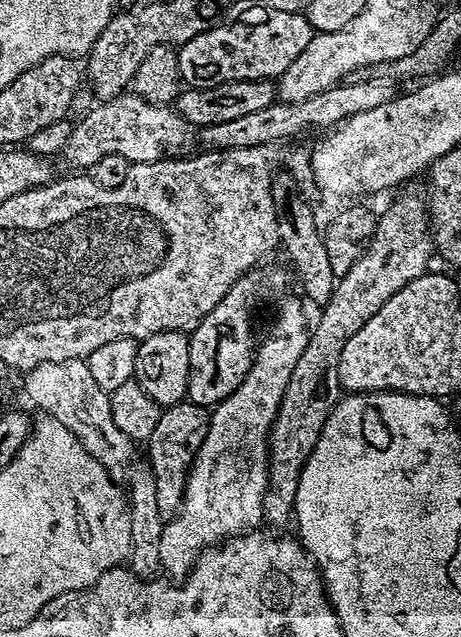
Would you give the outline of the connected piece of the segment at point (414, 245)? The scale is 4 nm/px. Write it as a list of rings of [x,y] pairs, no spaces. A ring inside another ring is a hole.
[[[400,197],[385,213],[379,214],[376,234],[372,242],[368,244],[368,249],[362,255],[362,259],[358,259],[358,263],[354,263],[354,267],[350,267],[346,276],[337,280],[332,297],[319,310],[320,318],[317,321],[315,318],[314,324],[311,326],[306,351],[302,351],[302,355],[298,357],[298,363],[294,365],[294,375],[290,377],[286,395],[282,397],[280,410],[277,411],[276,419],[272,424],[268,459],[268,486],[264,496],[264,516],[267,524],[284,525],[293,516],[298,495],[298,481],[302,471],[326,427],[326,419],[330,419],[332,408],[337,405],[342,396],[338,367],[342,363],[342,347],[346,347],[346,339],[350,339],[350,335],[354,335],[354,331],[366,327],[366,323],[370,319],[374,319],[374,315],[378,315],[378,311],[382,307],[382,303],[386,303],[386,299],[398,295],[398,291],[402,291],[402,287],[406,287],[406,283],[414,283],[414,279],[429,272],[429,261],[433,254],[434,233],[430,228],[430,209],[425,198],[423,201],[420,197]]]

